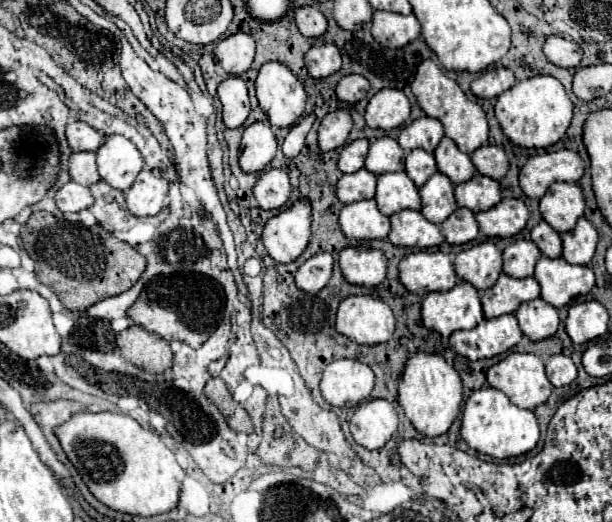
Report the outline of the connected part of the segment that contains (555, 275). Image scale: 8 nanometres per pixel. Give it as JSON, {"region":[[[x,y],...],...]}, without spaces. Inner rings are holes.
{"region":[[[541,256],[537,266],[535,266],[535,274],[533,278],[539,282],[541,286],[541,298],[551,304],[553,308],[561,308],[565,304],[569,304],[573,298],[577,296],[585,296],[591,292],[591,288],[595,286],[595,276],[593,272],[587,268],[587,266],[573,266],[573,264],[567,264],[563,258],[545,258]]]}

